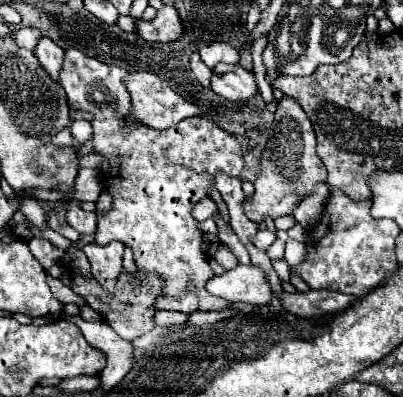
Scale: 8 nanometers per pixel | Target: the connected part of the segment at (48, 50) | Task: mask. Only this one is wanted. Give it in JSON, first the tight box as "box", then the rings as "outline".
{"box":[35,37,65,81],"outline":[[[43,37],[43,39],[39,39],[39,43],[35,47],[35,55],[37,55],[41,67],[45,69],[45,73],[53,81],[57,81],[59,73],[61,73],[61,67],[63,67],[63,57],[65,57],[63,49],[59,45],[55,45],[51,39]]]}

